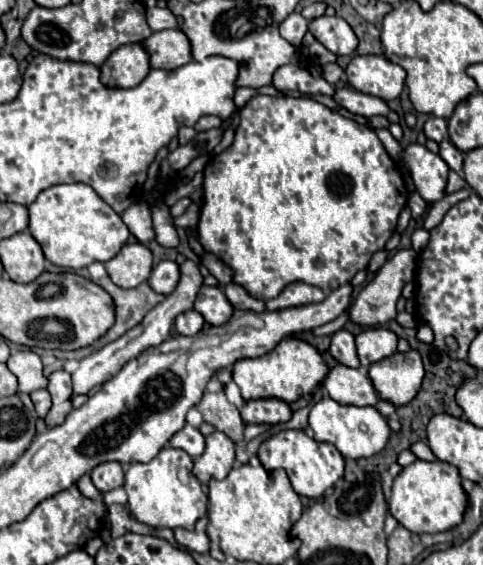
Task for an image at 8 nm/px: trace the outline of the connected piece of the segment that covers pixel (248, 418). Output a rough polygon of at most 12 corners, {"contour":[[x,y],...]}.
{"contour":[[250,399],[240,409],[244,423],[284,423],[286,401]]}

